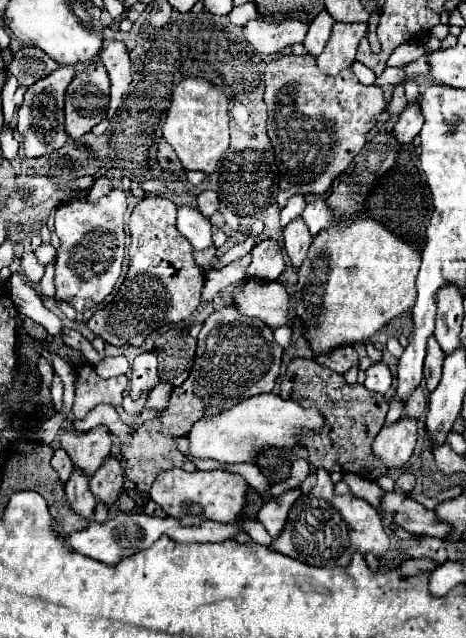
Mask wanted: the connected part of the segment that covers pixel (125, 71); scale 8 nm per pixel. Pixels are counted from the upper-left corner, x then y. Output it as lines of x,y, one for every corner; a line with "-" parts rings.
115,40
103,46
99,60
103,62
111,78
111,102
109,102
109,114
107,114
107,118
111,120
119,108
123,94
127,92
131,84
131,60
129,60
127,48

